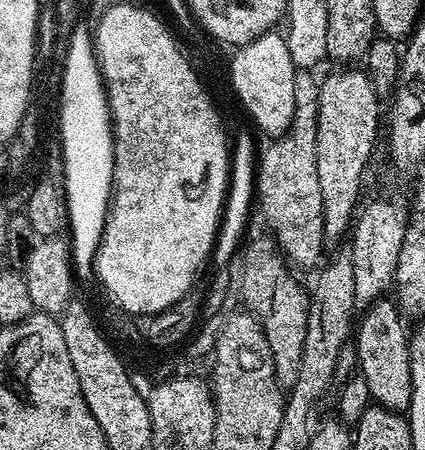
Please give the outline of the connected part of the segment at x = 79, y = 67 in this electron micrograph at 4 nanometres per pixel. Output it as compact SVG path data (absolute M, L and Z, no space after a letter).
M77 28L71 32L67 44L72 48L69 55L68 74L61 79L61 155L65 158L65 202L69 204L68 230L73 230L71 238L71 262L78 280L93 279L97 247L101 244L101 234L105 231L105 221L111 206L113 190L113 125L109 114L109 101L101 68L95 54L95 39L90 28Z

